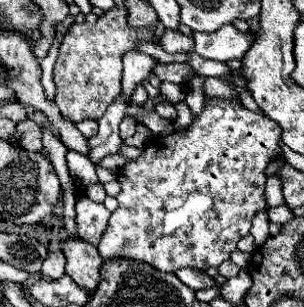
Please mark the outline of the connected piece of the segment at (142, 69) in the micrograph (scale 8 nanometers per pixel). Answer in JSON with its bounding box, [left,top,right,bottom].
[121,51,159,99]

